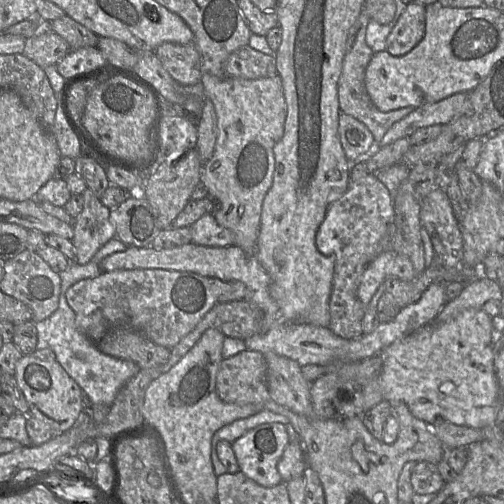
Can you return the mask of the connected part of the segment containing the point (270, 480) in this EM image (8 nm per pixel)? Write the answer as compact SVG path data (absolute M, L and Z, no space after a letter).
M264 423L247 431L232 444L239 470L265 488L282 482L277 466L290 439L281 423Z

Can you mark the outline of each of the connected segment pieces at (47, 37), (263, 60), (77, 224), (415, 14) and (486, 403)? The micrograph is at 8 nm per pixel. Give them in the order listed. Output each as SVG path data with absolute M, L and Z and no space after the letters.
M52 30L26 38L23 54L40 67L56 65L70 51L67 41Z
M243 46L232 53L224 64L226 77L258 79L278 75L275 56Z
M88 187L82 193L83 209L73 221L75 262L87 264L96 252L115 237L110 209Z
M409 3L386 39L386 51L402 56L411 51L425 34L425 9L422 4Z
M468 309L446 322L431 323L396 340L378 355L382 358L380 387L383 399L392 405L403 403L411 414L428 426L453 423L481 429L494 424L500 407L500 389L494 371L493 318L479 309Z

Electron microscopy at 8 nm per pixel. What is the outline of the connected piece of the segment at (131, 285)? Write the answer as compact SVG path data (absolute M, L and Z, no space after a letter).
M133 269L104 272L94 278L82 279L66 291L69 306L75 312L76 327L93 343L112 328L130 328L142 333L153 343L172 349L216 304L245 299L247 288L240 281L223 281L197 273L164 269Z

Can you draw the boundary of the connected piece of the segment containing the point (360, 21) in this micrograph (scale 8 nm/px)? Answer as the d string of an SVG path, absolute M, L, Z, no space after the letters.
M361 11L348 33L346 53L344 55L342 71L338 80L337 92L340 111L365 124L372 133L375 144L378 144L388 129L394 123L411 113L414 107L408 106L389 112L382 112L378 110L371 101L364 84L365 70L374 53L365 40L369 21L370 19L367 14Z

